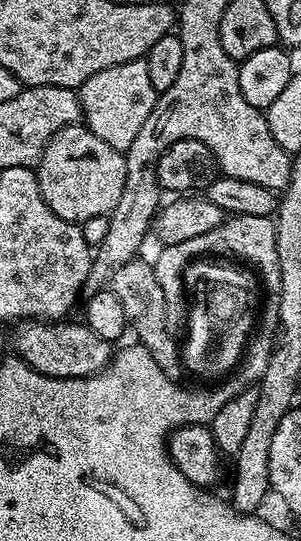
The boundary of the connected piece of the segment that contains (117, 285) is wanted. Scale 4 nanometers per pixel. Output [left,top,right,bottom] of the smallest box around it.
[110,257,186,382]

